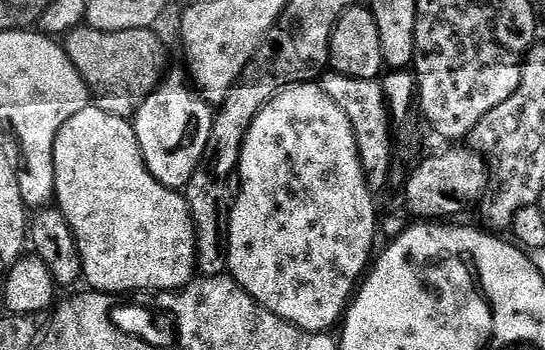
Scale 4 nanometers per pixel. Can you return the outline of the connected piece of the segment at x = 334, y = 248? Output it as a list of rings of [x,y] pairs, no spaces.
[[[299,83],[286,86],[254,116],[254,122],[250,124],[250,130],[242,144],[236,177],[242,180],[242,186],[239,187],[238,193],[236,189],[236,196],[230,207],[230,249],[226,253],[229,276],[234,278],[244,292],[252,295],[257,305],[272,311],[280,319],[295,325],[297,329],[303,329],[305,333],[324,333],[333,330],[333,325],[335,324],[335,328],[343,320],[352,294],[371,264],[372,254],[375,252],[374,236],[377,238],[380,233],[380,213],[374,210],[374,197],[370,194],[373,193],[372,186],[366,181],[356,135],[348,115],[344,115],[342,108],[332,100],[321,84]]]

